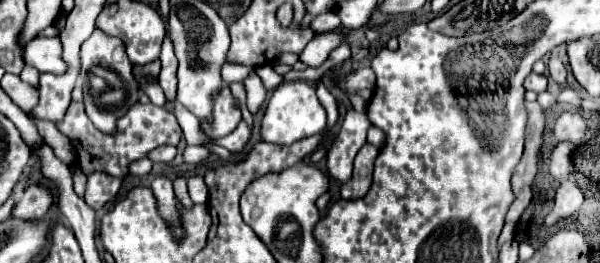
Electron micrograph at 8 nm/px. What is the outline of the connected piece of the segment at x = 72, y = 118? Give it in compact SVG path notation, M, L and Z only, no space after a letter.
M71 103L67 109L67 117L63 119L63 125L57 127L61 133L65 133L67 137L71 137L73 145L75 145L75 157L77 157L77 165L85 171L85 173L93 173L93 171L105 171L113 177L125 177L127 175L127 167L131 161L145 157L149 151L153 151L157 145L177 145L181 139L181 127L175 119L175 115L167 113L163 107L157 105L141 105L135 103L125 117L119 119L117 125L117 133L115 135L105 135L99 129L95 129L95 125L89 121L83 103Z

